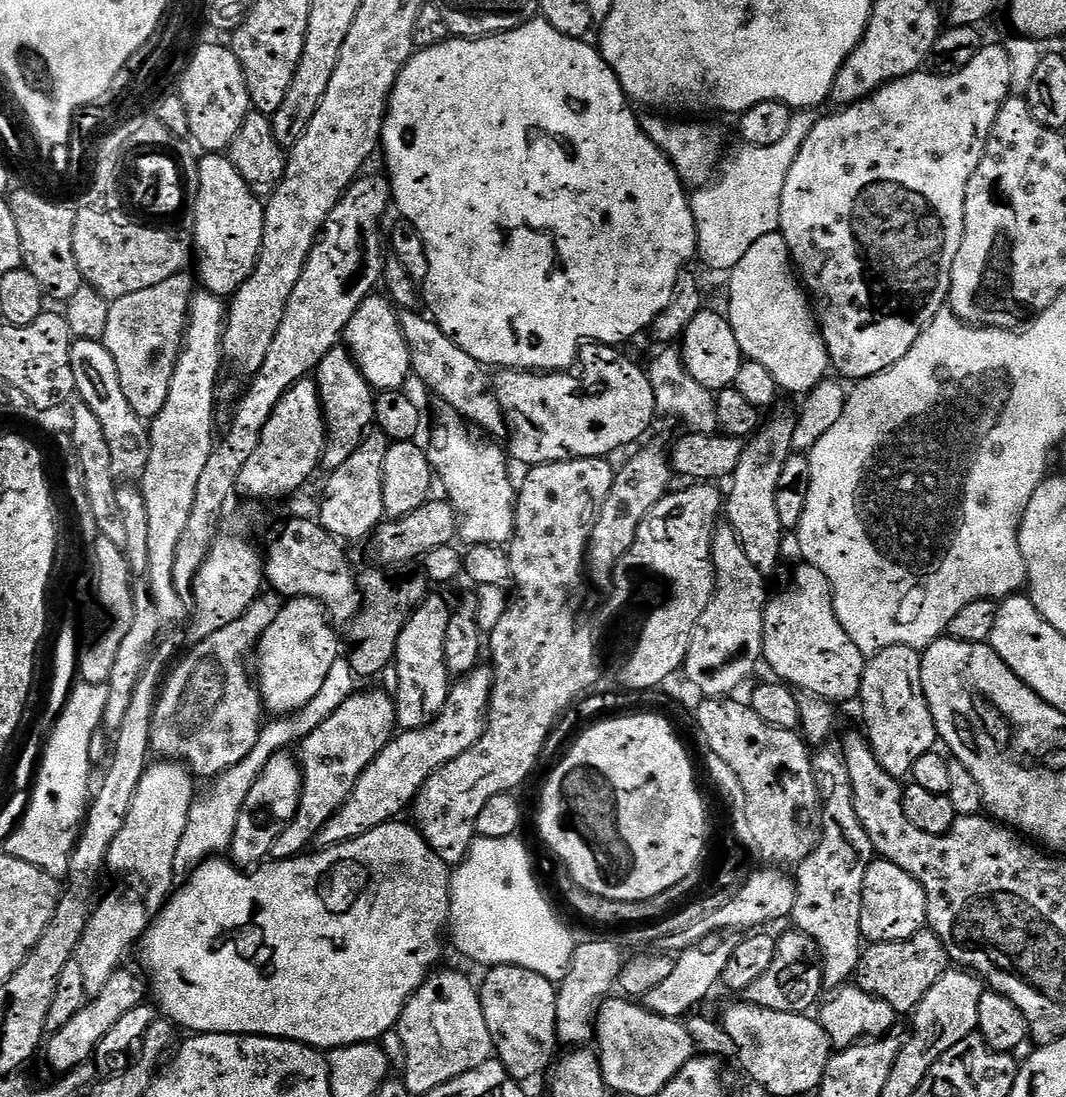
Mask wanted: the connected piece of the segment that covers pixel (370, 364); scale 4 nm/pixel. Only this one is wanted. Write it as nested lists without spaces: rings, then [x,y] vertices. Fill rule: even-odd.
[[[384,294],[368,296],[358,310],[354,310],[354,318],[344,328],[343,343],[352,353],[354,362],[366,378],[366,382],[374,390],[395,392],[405,387],[404,383],[412,376],[410,350],[406,346],[404,331],[400,325],[400,312],[395,304]]]

